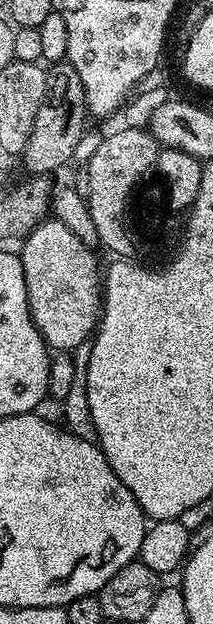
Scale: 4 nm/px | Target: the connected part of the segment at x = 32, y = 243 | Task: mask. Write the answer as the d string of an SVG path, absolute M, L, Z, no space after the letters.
M55 219L37 225L19 247L23 279L27 279L27 303L39 335L53 351L84 346L92 338L103 308L103 273L97 270L96 252Z

